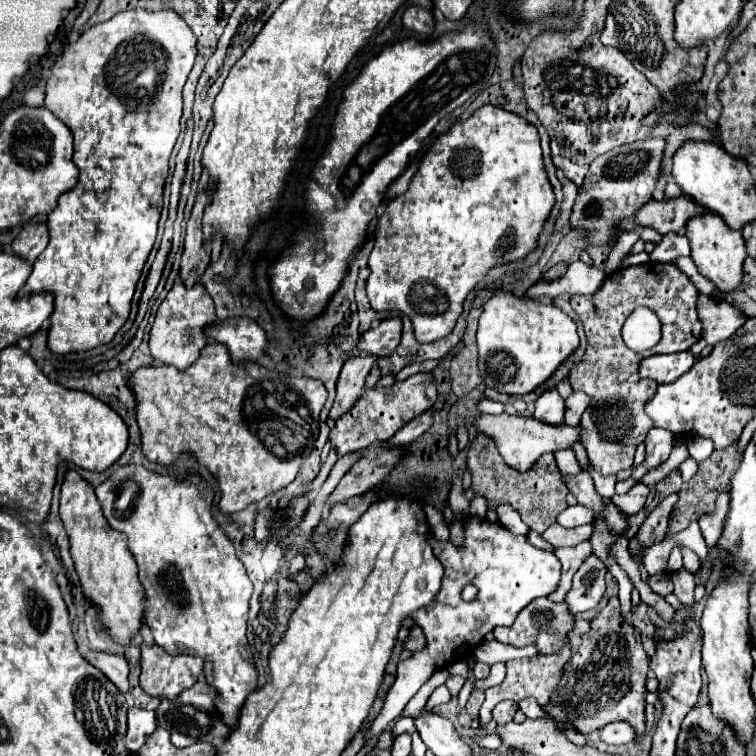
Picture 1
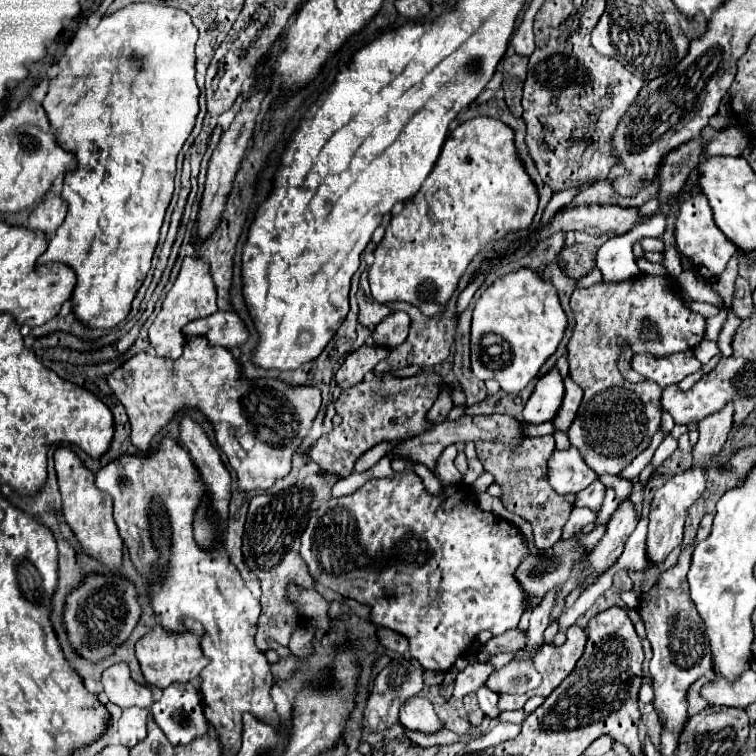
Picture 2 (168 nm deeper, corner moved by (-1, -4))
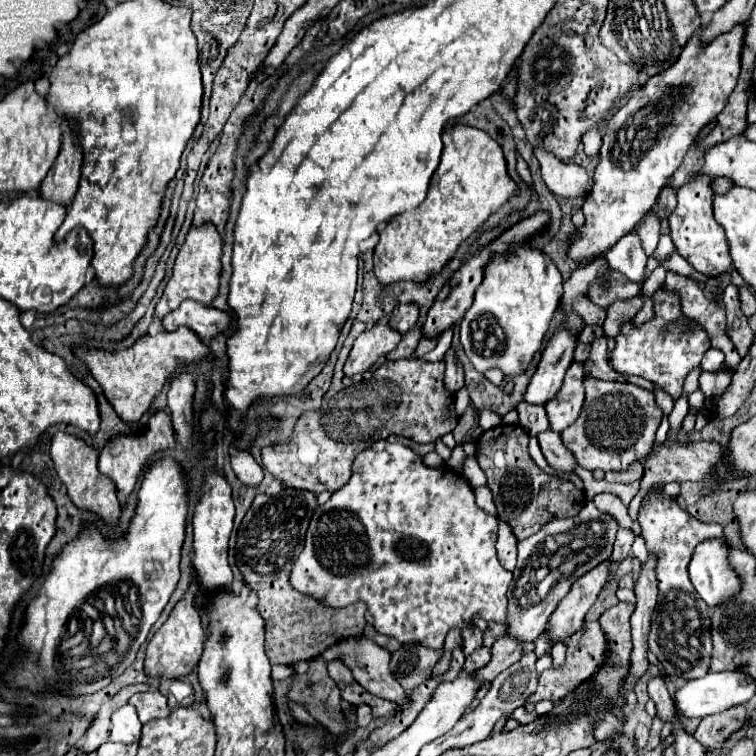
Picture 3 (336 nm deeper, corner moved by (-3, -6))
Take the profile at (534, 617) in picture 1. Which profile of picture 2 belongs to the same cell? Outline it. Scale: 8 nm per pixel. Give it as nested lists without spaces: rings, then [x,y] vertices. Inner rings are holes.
[[[513,628],[513,630],[507,630],[505,634],[501,636],[493,636],[485,646],[483,650],[479,652],[479,662],[485,662],[487,654],[499,654],[499,652],[515,652],[519,648],[523,648],[527,644],[527,630],[519,630],[519,628]]]

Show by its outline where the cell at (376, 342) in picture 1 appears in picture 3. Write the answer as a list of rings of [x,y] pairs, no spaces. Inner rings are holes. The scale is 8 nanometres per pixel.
[[[415,302],[409,304],[397,304],[393,310],[393,318],[389,320],[391,328],[395,328],[397,332],[407,332],[411,326],[417,324],[419,318],[419,306]]]

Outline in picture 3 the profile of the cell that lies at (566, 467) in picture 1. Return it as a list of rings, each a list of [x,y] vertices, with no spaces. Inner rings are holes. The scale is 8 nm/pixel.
[[[525,400],[517,404],[517,412],[519,412],[519,424],[531,434],[537,436],[541,430],[549,430],[549,420],[547,420],[547,412],[541,404],[527,404]]]

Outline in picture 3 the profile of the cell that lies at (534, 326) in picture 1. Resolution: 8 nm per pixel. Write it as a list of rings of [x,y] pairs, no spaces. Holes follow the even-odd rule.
[[[527,244],[509,246],[505,254],[493,254],[483,268],[483,282],[475,290],[473,306],[459,324],[465,356],[479,372],[497,366],[507,378],[525,372],[535,352],[541,350],[549,322],[563,294],[563,280],[555,262],[539,248]]]

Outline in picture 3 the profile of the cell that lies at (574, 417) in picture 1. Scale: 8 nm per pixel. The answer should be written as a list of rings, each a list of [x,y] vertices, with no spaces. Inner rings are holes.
[[[573,362],[571,368],[565,374],[561,390],[545,404],[547,418],[553,432],[563,432],[567,426],[571,426],[583,406],[585,390],[583,390],[583,364]]]

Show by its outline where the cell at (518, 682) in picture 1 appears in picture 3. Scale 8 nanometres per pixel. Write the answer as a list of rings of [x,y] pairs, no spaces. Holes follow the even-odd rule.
[[[585,622],[583,632],[579,632],[577,636],[573,636],[567,642],[567,662],[563,668],[555,670],[549,668],[539,676],[539,686],[535,690],[535,694],[527,700],[527,702],[541,702],[541,700],[551,700],[551,702],[559,702],[561,698],[565,698],[569,692],[573,692],[581,682],[589,680],[595,676],[595,672],[605,664],[605,654],[607,654],[607,636],[601,628],[599,622]]]

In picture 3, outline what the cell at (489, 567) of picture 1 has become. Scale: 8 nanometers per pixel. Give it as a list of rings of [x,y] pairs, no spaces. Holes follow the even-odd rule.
[[[379,440],[379,442],[373,442],[371,446],[367,446],[365,450],[361,450],[353,460],[349,482],[343,488],[335,490],[323,506],[315,508],[315,514],[311,518],[311,524],[309,524],[309,530],[305,536],[305,548],[299,554],[299,558],[295,560],[291,574],[289,574],[291,586],[297,592],[319,600],[323,606],[329,606],[329,608],[345,608],[353,602],[365,602],[367,604],[365,620],[369,624],[373,624],[379,634],[393,636],[399,642],[419,640],[421,644],[427,644],[429,648],[443,648],[443,640],[445,640],[445,634],[449,632],[449,628],[453,628],[453,626],[465,628],[465,626],[473,624],[475,614],[481,614],[487,622],[495,620],[495,622],[505,624],[505,616],[507,616],[507,596],[505,594],[509,588],[509,572],[499,564],[497,552],[495,552],[497,518],[483,512],[481,508],[477,508],[471,486],[467,484],[467,480],[461,474],[453,474],[453,472],[455,470],[451,470],[449,466],[427,468],[419,454],[415,454],[411,448],[407,448],[399,442],[391,444],[387,440]]]

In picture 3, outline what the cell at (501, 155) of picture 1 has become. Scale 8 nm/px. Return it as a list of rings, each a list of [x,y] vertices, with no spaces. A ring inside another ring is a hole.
[[[461,122],[453,124],[451,128],[445,128],[441,162],[431,178],[427,198],[419,208],[411,212],[403,212],[395,216],[391,222],[387,222],[387,226],[379,234],[379,244],[375,246],[375,254],[373,254],[377,280],[381,284],[391,284],[397,282],[399,278],[415,280],[415,282],[427,280],[431,272],[439,272],[453,258],[457,246],[467,236],[471,236],[477,230],[477,226],[481,226],[491,216],[491,212],[495,212],[501,204],[505,204],[515,194],[515,190],[517,184],[507,174],[503,150],[499,148],[499,144],[495,144],[495,140],[491,140],[491,136],[487,136],[487,132]]]

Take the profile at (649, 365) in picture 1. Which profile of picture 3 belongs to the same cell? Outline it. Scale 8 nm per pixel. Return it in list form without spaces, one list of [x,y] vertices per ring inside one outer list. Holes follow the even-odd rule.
[[[659,288],[653,294],[653,310],[655,310],[655,316],[649,322],[641,326],[633,326],[633,322],[629,320],[621,326],[621,332],[615,338],[615,348],[609,354],[609,364],[613,370],[621,374],[643,376],[655,382],[661,390],[665,390],[671,398],[677,400],[683,394],[685,376],[689,374],[691,368],[701,364],[703,354],[711,348],[711,340],[705,328],[697,320],[689,320],[681,312],[681,298],[675,292]],[[673,322],[687,322],[689,330],[681,334],[667,332],[667,324],[673,324]]]

